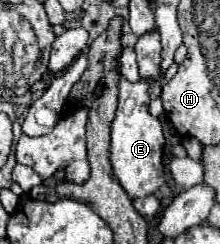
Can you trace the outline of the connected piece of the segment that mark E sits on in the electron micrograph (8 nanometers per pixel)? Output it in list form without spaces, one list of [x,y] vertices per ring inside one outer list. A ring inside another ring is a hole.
[[[122,77],[118,109],[111,124],[110,162],[116,179],[130,195],[130,199],[152,195],[166,179],[162,165],[164,133],[160,121],[148,113],[148,105],[150,105],[150,95],[146,83],[144,81],[130,83]]]

